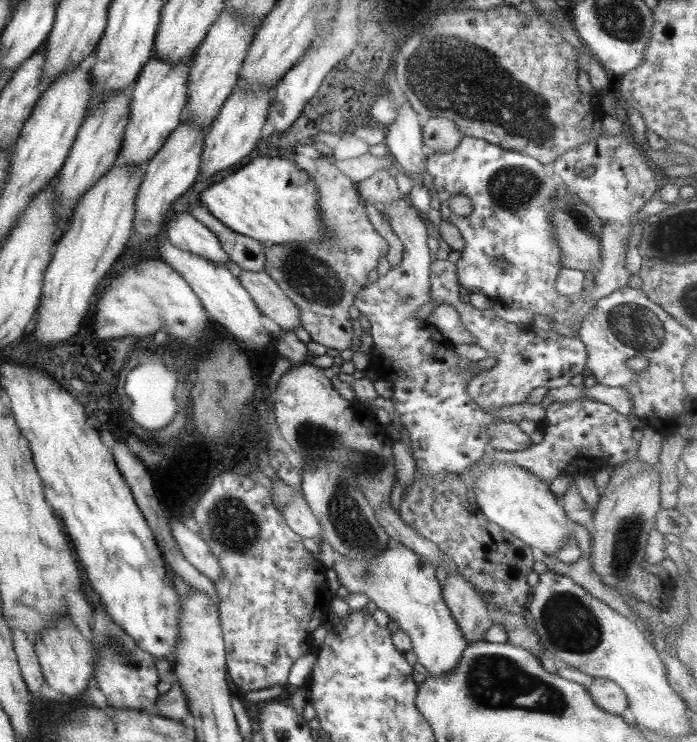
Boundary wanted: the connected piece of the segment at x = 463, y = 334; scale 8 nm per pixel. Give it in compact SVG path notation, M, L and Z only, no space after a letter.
M438 304L426 317L427 321L451 344L463 343L472 346L474 338L463 328L458 312L448 304Z

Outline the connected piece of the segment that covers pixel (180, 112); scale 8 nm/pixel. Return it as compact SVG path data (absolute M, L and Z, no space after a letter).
M157 58L150 60L142 67L137 79L129 88L128 116L119 148L117 164L125 166L146 165L153 154L161 148L165 138L186 117L184 105L187 101L186 83L188 76L187 63L167 63Z

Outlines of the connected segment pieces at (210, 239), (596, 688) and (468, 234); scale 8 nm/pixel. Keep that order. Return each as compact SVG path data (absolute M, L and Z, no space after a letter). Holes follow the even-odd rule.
M185 212L171 218L162 230L167 234L166 242L181 250L197 254L216 264L225 265L229 261L227 253L221 250L215 235Z
M595 678L586 691L591 695L591 702L609 714L620 715L627 708L625 693L607 678Z
M463 136L453 150L426 151L423 166L433 181L439 199L440 217L453 224L464 240L460 257L454 264L458 284L469 293L483 294L502 305L519 306L533 315L549 316L559 310L565 311L570 298L559 294L555 289L555 278L564 266L559 263L559 249L553 241L553 225L549 221L553 208L551 200L556 196L558 188L543 165L529 155L505 150L485 140ZM454 195L466 196L472 202L473 210L466 217L459 217L449 211L447 204Z

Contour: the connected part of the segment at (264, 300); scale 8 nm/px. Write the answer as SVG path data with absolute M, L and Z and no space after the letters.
M241 269L237 280L251 295L259 313L273 320L283 331L293 331L300 325L295 305L267 273L253 273Z

